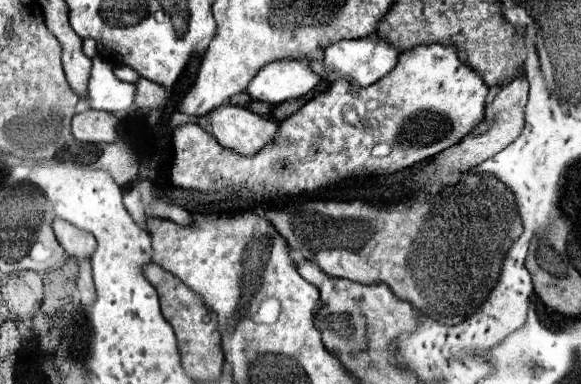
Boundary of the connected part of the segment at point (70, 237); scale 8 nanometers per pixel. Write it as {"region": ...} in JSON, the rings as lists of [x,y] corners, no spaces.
{"region":[[[54,218],[54,234],[56,234],[58,242],[62,244],[62,248],[66,250],[68,256],[74,256],[78,260],[92,256],[96,240],[90,232],[84,232],[66,220]]]}

